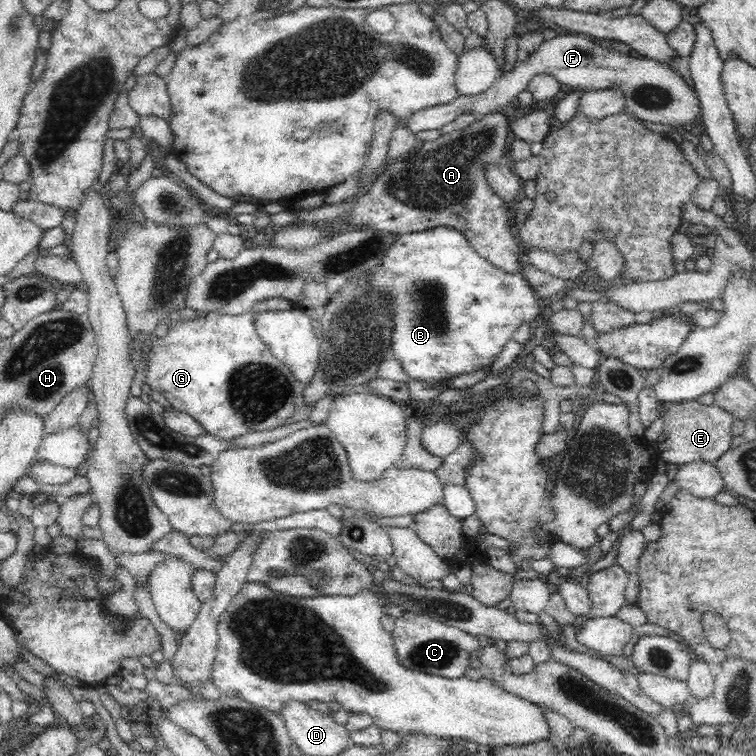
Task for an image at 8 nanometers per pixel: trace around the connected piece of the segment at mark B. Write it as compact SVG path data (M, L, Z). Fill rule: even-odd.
M439 226L415 233L398 235L384 258L364 274L364 293L388 301L392 313L392 338L389 352L402 365L410 380L450 380L456 374L478 370L492 364L497 354L512 340L514 330L536 316L540 308L534 300L534 289L522 273L508 274L482 258L462 231Z

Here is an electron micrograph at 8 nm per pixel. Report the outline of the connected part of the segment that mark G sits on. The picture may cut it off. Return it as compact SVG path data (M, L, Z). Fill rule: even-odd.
M223 310L206 313L206 318L179 320L166 338L151 340L152 352L146 362L146 384L166 397L173 410L196 419L204 433L230 440L249 433L283 426L304 402L301 384L292 371L276 358L260 340L255 329L255 314L224 314Z

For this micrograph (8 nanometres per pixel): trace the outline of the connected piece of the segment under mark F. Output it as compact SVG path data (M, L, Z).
M581 34L557 36L545 41L540 49L524 62L516 62L510 72L499 76L496 82L482 94L476 96L458 96L454 101L424 108L414 112L405 121L406 128L414 134L422 131L440 130L442 126L454 122L460 114L473 112L477 116L490 114L494 110L506 110L518 94L527 89L529 80L536 74L550 74L559 84L566 84L575 89L583 88L586 91L606 90L616 87L624 93L624 108L634 113L639 119L654 124L670 124L682 129L684 124L697 124L700 117L701 102L694 90L684 81L678 71L666 63L642 56L641 58L628 57L616 52L610 52L592 38Z

